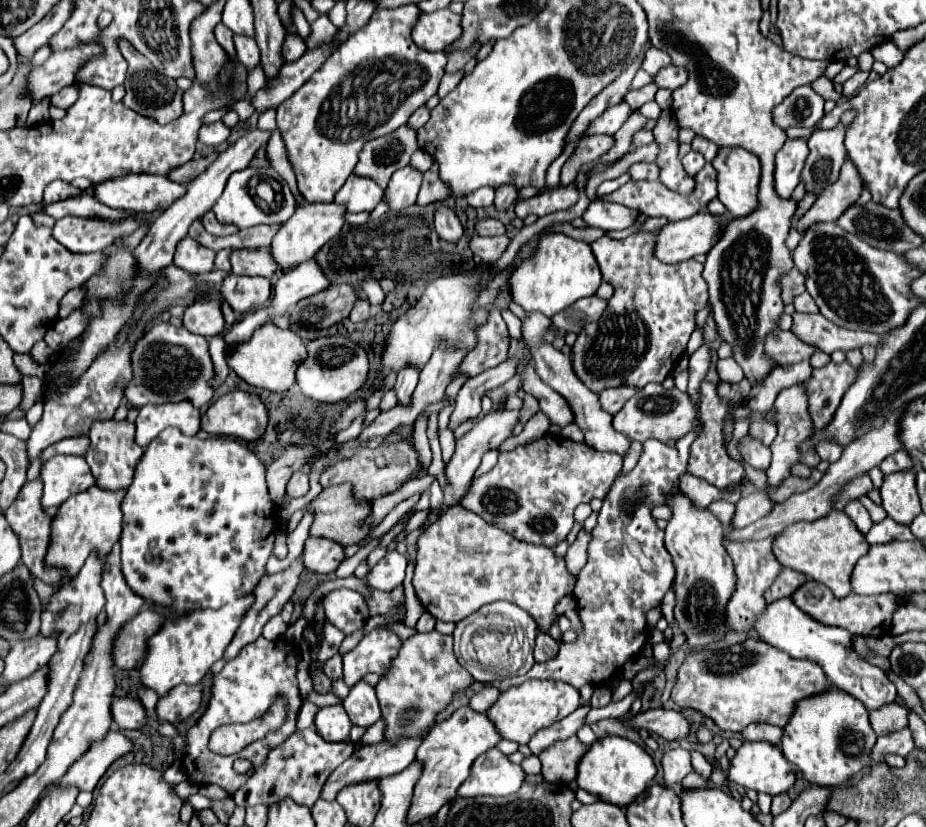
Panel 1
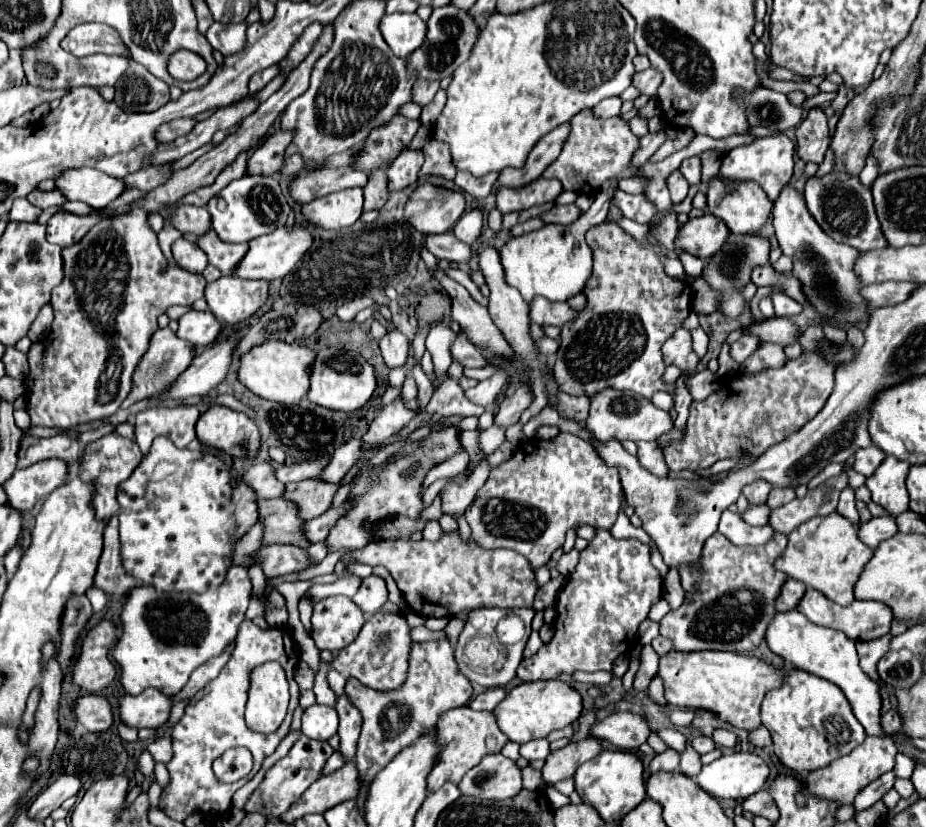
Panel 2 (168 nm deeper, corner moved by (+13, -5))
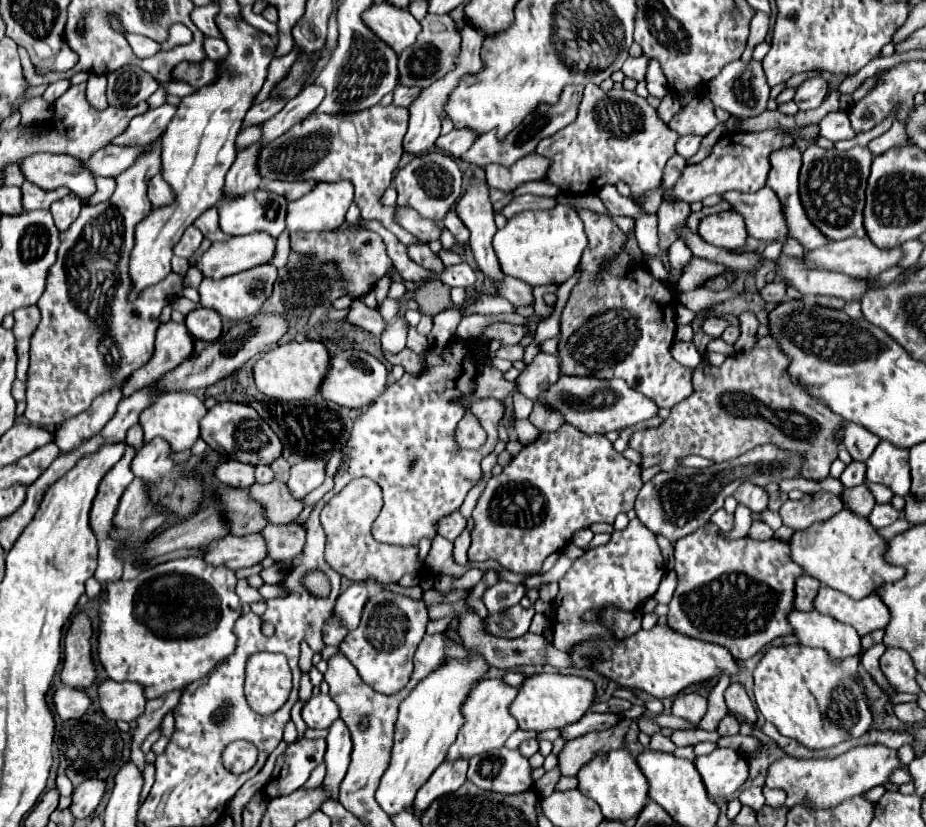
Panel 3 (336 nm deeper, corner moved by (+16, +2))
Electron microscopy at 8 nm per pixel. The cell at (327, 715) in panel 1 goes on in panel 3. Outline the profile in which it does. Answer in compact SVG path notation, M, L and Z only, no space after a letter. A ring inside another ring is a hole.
M314 695L304 707L302 717L308 727L314 729L328 729L338 719L338 707L330 699L330 695Z

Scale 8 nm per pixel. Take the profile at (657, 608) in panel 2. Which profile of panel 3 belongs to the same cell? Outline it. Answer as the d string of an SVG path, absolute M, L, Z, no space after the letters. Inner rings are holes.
M672 569L664 573L664 579L660 583L658 590L654 594L654 599L658 603L670 603L676 589L676 572Z

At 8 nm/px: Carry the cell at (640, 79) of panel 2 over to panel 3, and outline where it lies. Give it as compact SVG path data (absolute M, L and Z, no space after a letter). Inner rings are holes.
M628 57L626 63L622 65L622 71L626 73L626 77L632 77L636 81L642 81L646 77L646 69L648 69L646 57Z

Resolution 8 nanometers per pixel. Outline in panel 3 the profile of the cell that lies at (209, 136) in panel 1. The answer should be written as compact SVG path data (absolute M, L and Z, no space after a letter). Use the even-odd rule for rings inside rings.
M160 105L156 109L148 109L146 113L136 115L130 121L130 125L126 127L126 131L122 135L118 135L116 139L112 139L112 143L114 145L130 145L130 147L148 145L162 131L166 131L174 113L176 113L174 105Z

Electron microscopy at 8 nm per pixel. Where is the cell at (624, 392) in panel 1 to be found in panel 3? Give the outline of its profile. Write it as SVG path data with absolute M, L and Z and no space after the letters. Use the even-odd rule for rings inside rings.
M534 403L534 409L532 409L528 419L538 431L556 431L564 423L564 419L556 411L550 411L548 407L542 407L542 403Z

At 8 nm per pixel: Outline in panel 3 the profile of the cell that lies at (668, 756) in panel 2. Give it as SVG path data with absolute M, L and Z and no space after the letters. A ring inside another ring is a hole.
M654 733L648 747L656 749L656 751L670 751L670 753L676 749L676 745L670 741L670 737L664 737L662 733Z

